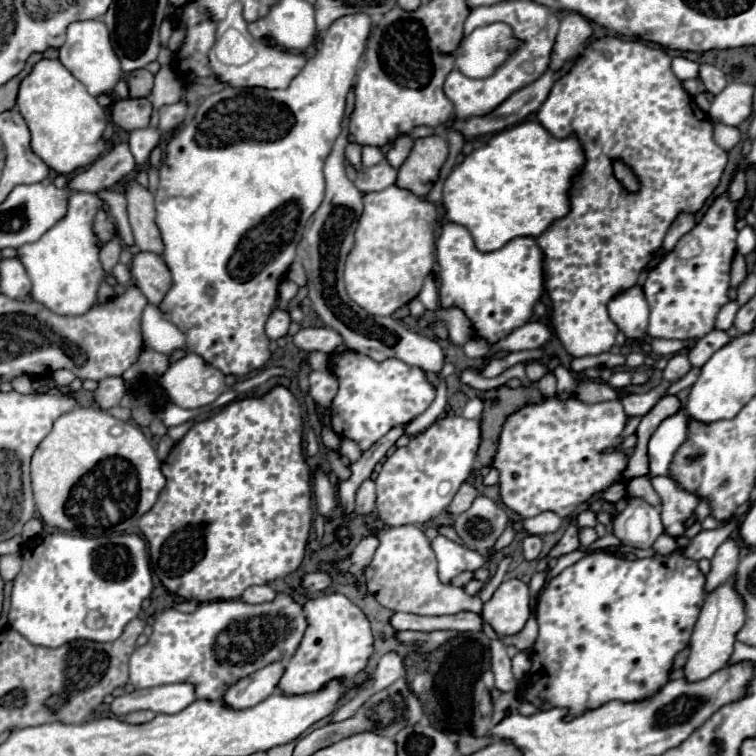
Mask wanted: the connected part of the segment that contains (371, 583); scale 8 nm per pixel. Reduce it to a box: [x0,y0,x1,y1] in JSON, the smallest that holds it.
[366,525,482,615]

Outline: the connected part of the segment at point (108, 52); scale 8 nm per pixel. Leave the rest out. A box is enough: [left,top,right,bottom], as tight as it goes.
[60,19,120,97]

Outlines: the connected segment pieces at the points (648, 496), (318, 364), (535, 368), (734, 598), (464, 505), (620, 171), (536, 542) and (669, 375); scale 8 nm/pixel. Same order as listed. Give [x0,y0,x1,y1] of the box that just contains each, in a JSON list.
[[626,477,662,507],[309,352,329,370],[526,361,546,381],[684,575,746,681],[448,483,478,517],[614,161,638,191],[522,535,542,561],[664,353,692,383]]

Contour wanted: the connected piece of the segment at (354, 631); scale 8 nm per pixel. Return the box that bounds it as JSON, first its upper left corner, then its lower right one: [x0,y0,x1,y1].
[278,593,374,695]

